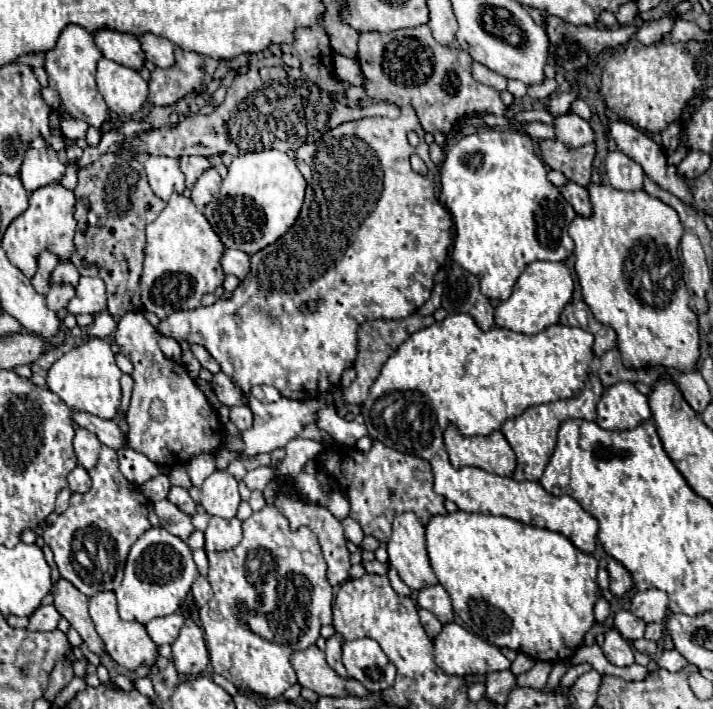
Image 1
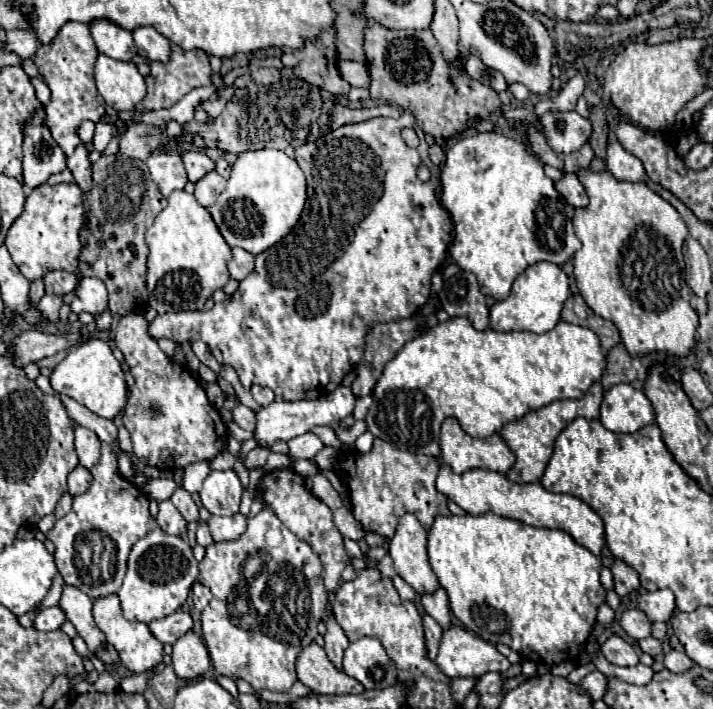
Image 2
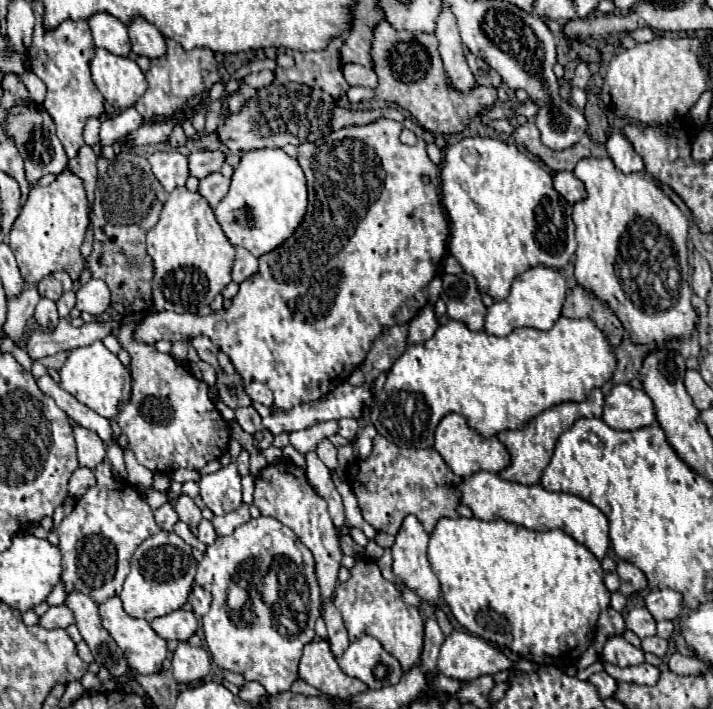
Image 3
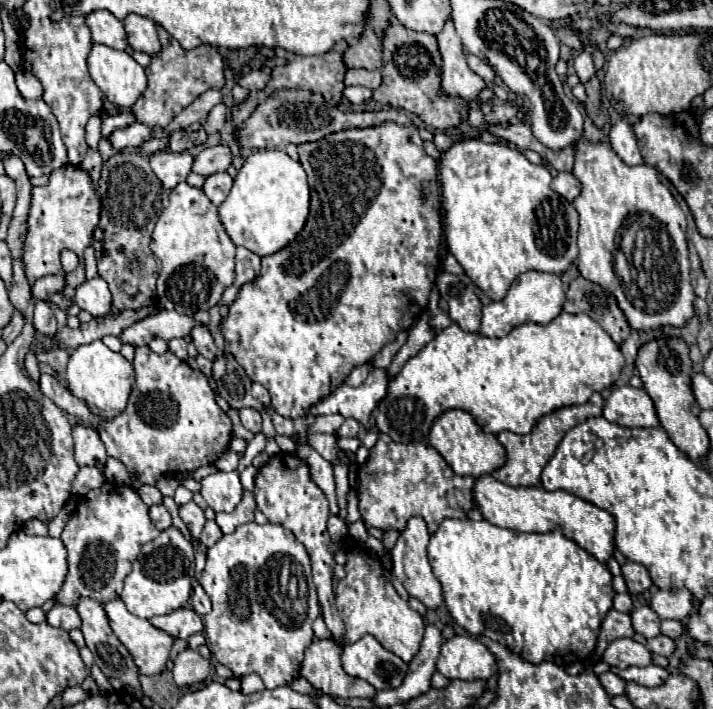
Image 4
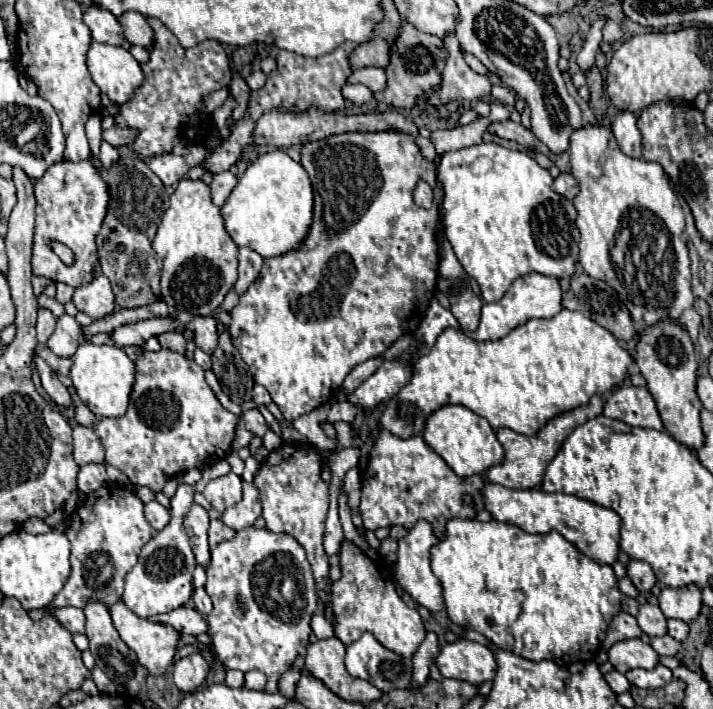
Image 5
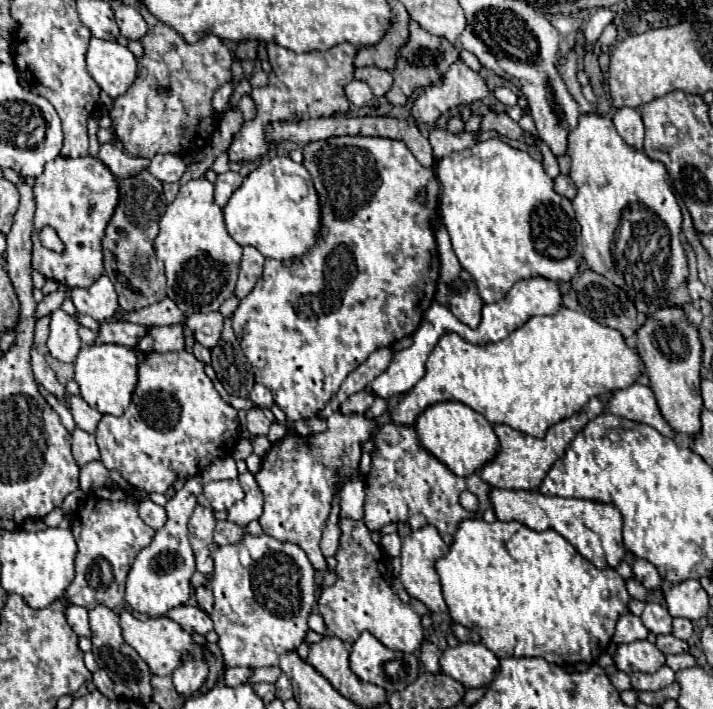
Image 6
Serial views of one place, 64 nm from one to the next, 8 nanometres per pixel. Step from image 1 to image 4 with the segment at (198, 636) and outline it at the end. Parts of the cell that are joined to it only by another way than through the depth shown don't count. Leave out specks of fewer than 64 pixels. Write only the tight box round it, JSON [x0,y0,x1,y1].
[172,648,210,688]

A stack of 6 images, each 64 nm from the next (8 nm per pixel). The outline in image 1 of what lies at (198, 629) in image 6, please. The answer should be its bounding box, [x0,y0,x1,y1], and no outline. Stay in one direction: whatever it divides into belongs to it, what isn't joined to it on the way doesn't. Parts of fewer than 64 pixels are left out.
[146,612,186,644]

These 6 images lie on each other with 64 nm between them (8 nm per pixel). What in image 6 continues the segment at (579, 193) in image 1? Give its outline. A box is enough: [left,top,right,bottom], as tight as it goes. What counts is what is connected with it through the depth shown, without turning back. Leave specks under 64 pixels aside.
[554,174,576,198]

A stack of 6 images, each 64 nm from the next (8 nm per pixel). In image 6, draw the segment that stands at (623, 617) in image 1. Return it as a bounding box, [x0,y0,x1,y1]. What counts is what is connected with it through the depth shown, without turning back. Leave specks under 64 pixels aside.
[642,602,674,634]

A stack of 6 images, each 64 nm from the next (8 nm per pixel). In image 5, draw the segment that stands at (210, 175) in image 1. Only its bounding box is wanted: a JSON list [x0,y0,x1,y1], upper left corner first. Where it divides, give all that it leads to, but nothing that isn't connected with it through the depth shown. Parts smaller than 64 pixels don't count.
[210,172,238,206]

